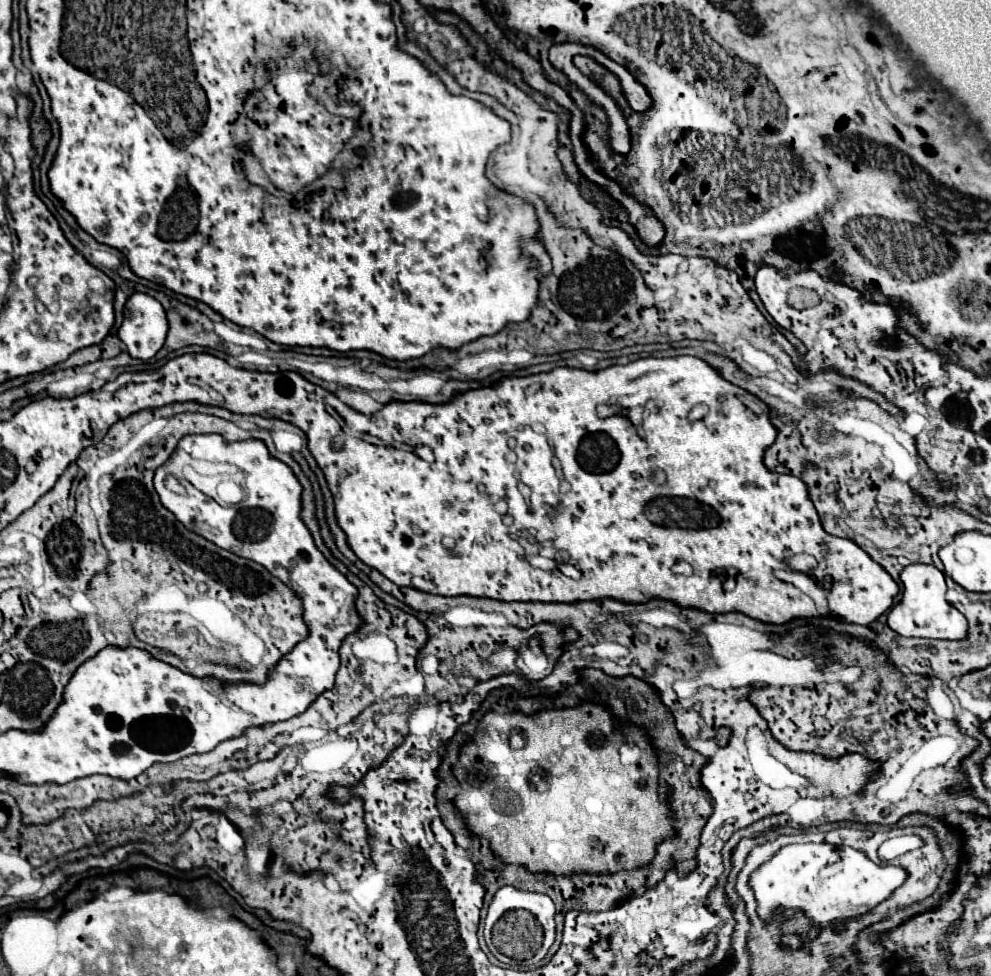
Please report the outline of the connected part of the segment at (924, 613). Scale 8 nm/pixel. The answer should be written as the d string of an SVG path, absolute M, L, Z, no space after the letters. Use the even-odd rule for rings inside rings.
M908 565L900 573L904 591L900 603L888 611L888 627L904 637L930 637L930 639L964 639L968 631L966 617L954 609L946 599L944 573L932 565Z

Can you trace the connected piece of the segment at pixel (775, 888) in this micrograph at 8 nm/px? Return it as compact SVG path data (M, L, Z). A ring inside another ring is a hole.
M804 843L804 845L788 845L782 847L768 863L764 863L760 869L756 869L750 875L750 885L754 889L754 897L758 901L758 915L762 919L768 919L770 911L778 905L784 905L788 909L802 909L808 917L812 917L816 923L828 923L834 919L854 917L882 899L886 899L902 881L906 879L904 869L894 865L876 865L872 863L864 853L854 851L850 847L834 847L828 843Z

